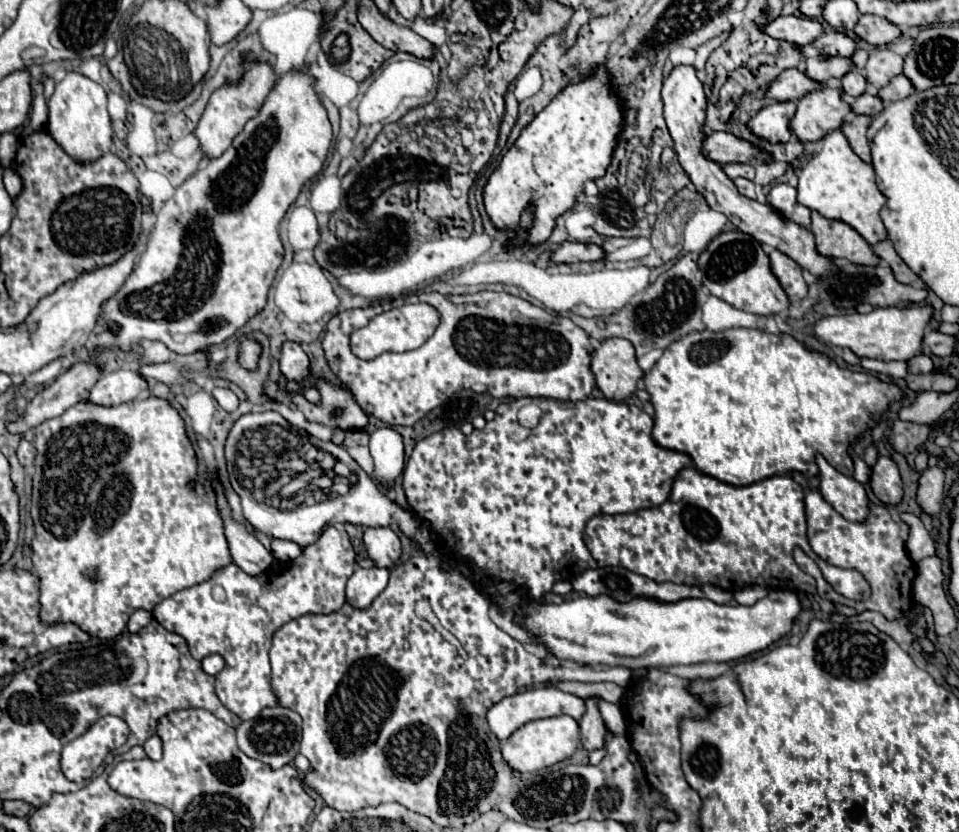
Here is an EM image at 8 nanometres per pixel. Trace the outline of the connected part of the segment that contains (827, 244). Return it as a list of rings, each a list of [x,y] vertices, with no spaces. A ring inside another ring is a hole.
[[[814,211],[810,231],[814,233],[818,251],[822,255],[842,257],[858,265],[878,265],[880,261],[864,237],[844,221],[826,219]]]

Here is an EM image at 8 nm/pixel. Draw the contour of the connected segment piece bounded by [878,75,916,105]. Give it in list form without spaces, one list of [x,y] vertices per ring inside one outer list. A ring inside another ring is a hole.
[[[898,75],[898,77],[894,77],[884,89],[880,89],[878,97],[888,105],[888,103],[892,103],[892,101],[900,101],[900,99],[912,95],[914,91],[916,91],[916,89],[914,89],[914,85],[910,85],[910,79],[908,79],[906,75]]]

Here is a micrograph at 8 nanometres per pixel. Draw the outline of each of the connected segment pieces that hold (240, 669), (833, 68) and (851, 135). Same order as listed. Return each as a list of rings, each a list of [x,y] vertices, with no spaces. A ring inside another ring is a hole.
[[[326,527],[322,531],[320,539],[316,543],[304,547],[300,557],[296,557],[294,561],[280,565],[280,567],[270,567],[264,573],[260,573],[258,577],[248,575],[236,563],[230,563],[224,569],[216,571],[208,581],[204,581],[196,587],[182,589],[176,595],[164,599],[152,611],[152,615],[158,619],[158,623],[166,631],[174,631],[186,639],[186,643],[190,647],[190,655],[194,659],[204,659],[206,655],[212,655],[212,653],[220,653],[226,659],[226,665],[218,673],[216,683],[214,683],[216,695],[222,701],[222,705],[226,709],[230,709],[232,713],[236,713],[242,721],[254,719],[264,707],[278,707],[280,705],[280,701],[270,685],[270,661],[268,661],[268,649],[270,649],[274,631],[278,627],[282,627],[286,621],[300,617],[304,613],[338,611],[344,603],[346,581],[354,573],[354,565],[356,565],[354,559],[356,559],[356,553],[352,549],[348,533],[342,529],[338,531],[336,527]],[[214,587],[222,587],[224,599],[216,599],[212,595]]]
[[[808,57],[806,59],[806,75],[812,77],[818,83],[826,83],[830,77],[844,77],[850,73],[856,65],[852,59],[842,59],[842,57]]]
[[[856,113],[850,115],[850,117],[846,119],[846,123],[842,125],[842,133],[844,133],[846,139],[850,141],[854,153],[856,153],[862,161],[866,161],[866,163],[872,161],[872,157],[870,157],[870,145],[868,145],[868,139],[866,139],[866,129],[868,129],[868,125],[870,125],[870,117],[866,117],[866,115],[856,115]]]

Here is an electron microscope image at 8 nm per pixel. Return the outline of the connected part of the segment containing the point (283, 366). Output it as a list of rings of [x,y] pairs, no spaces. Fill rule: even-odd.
[[[284,343],[280,357],[280,371],[286,379],[304,383],[310,377],[310,359],[298,343]]]

